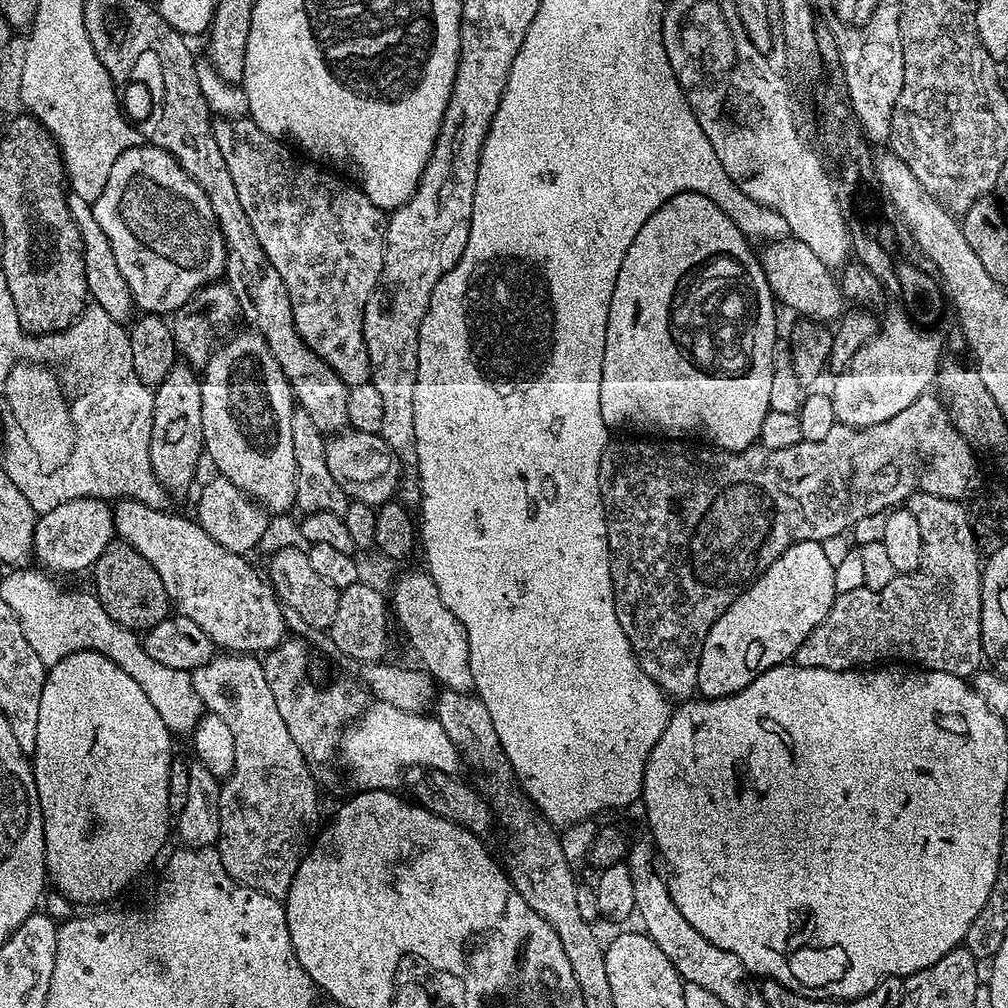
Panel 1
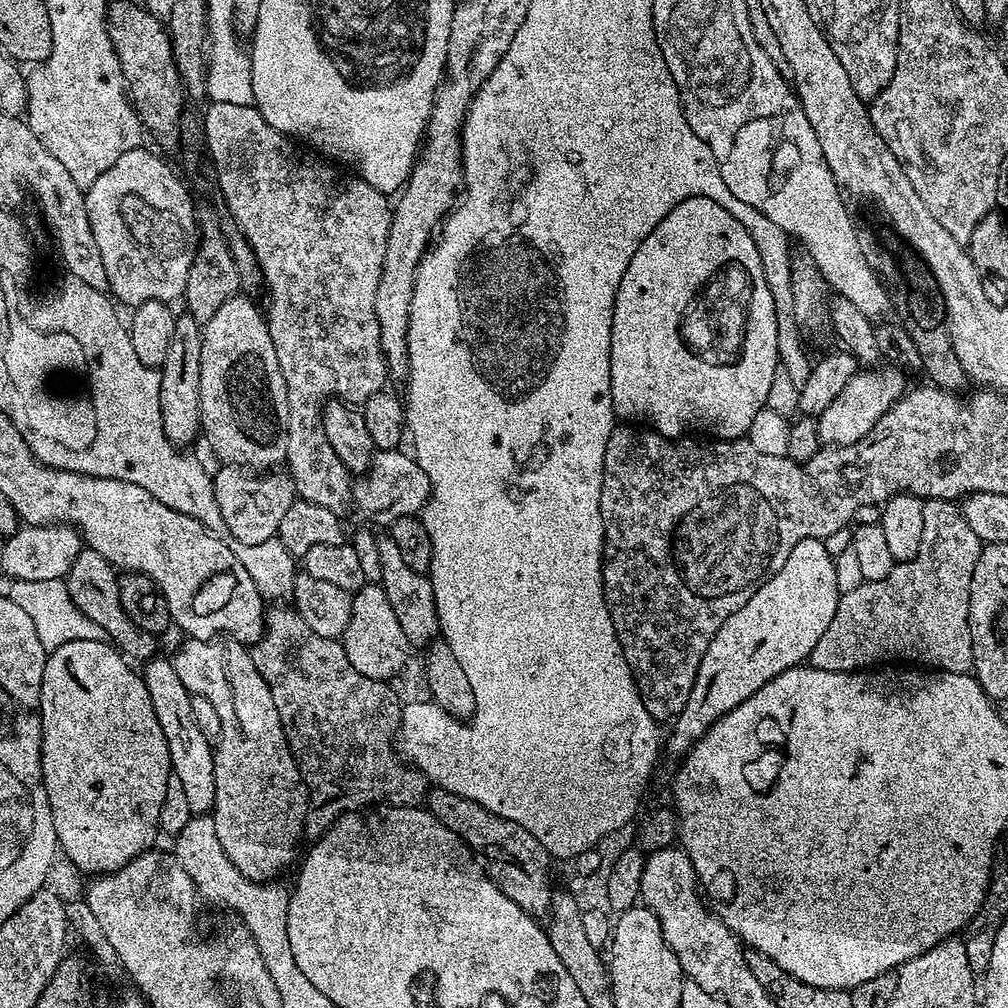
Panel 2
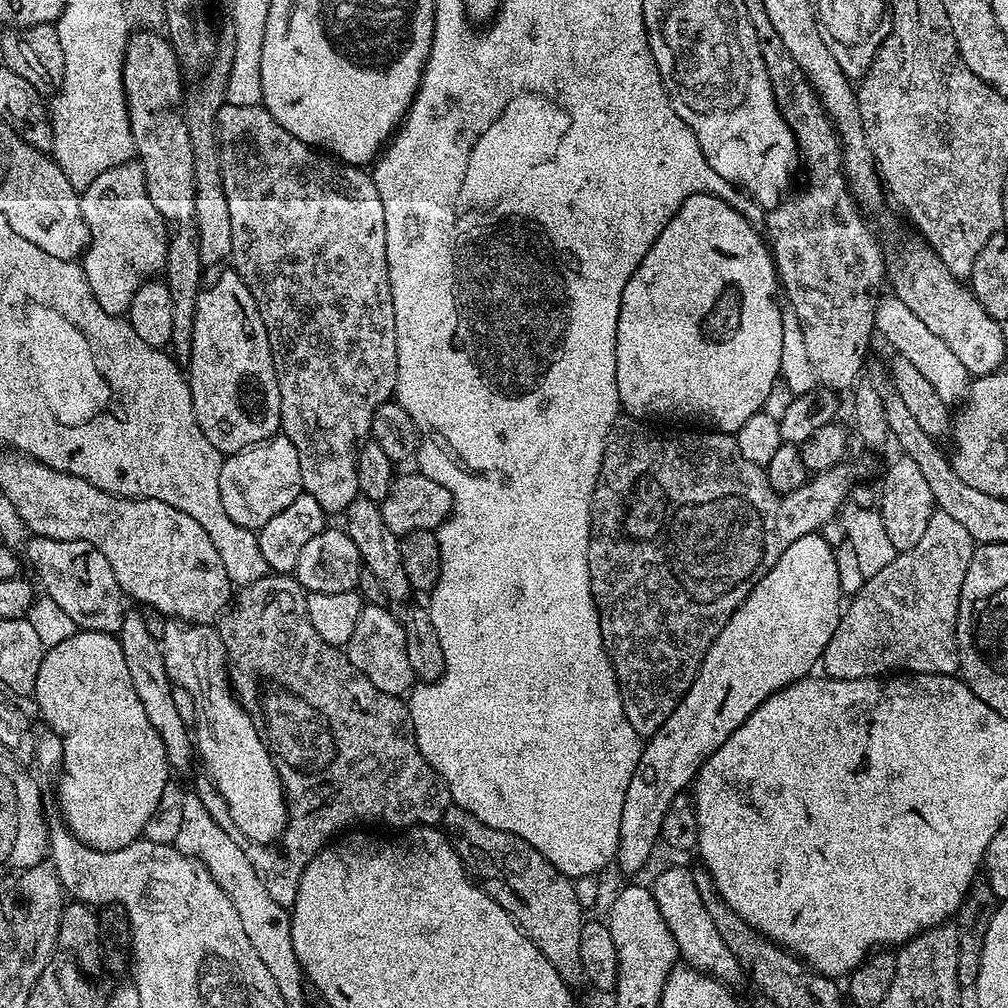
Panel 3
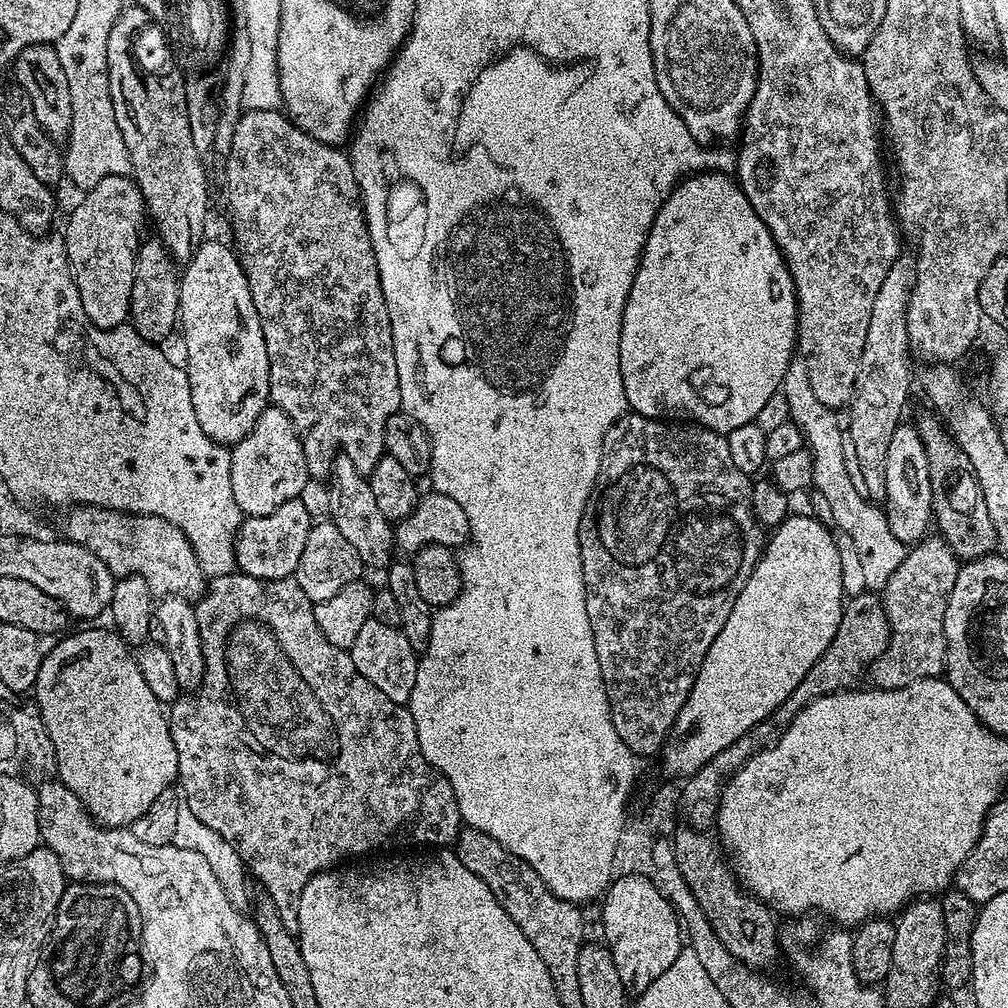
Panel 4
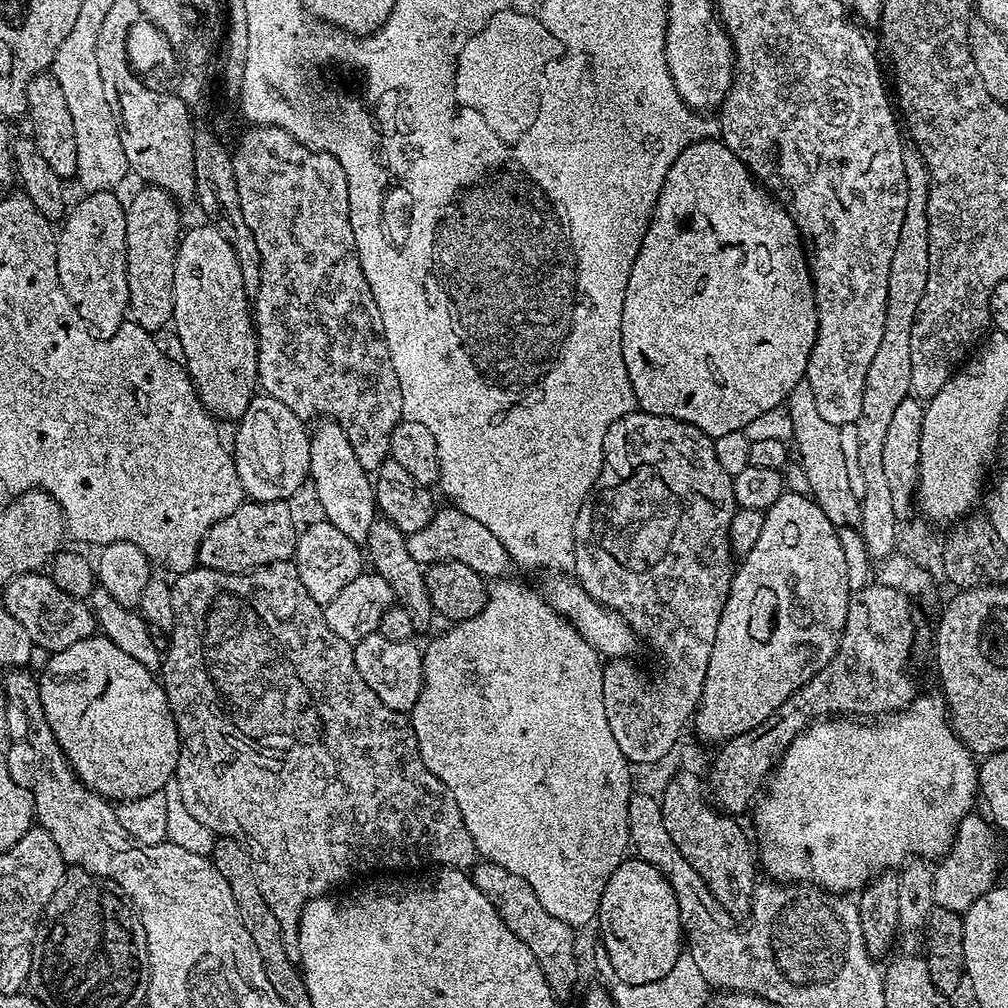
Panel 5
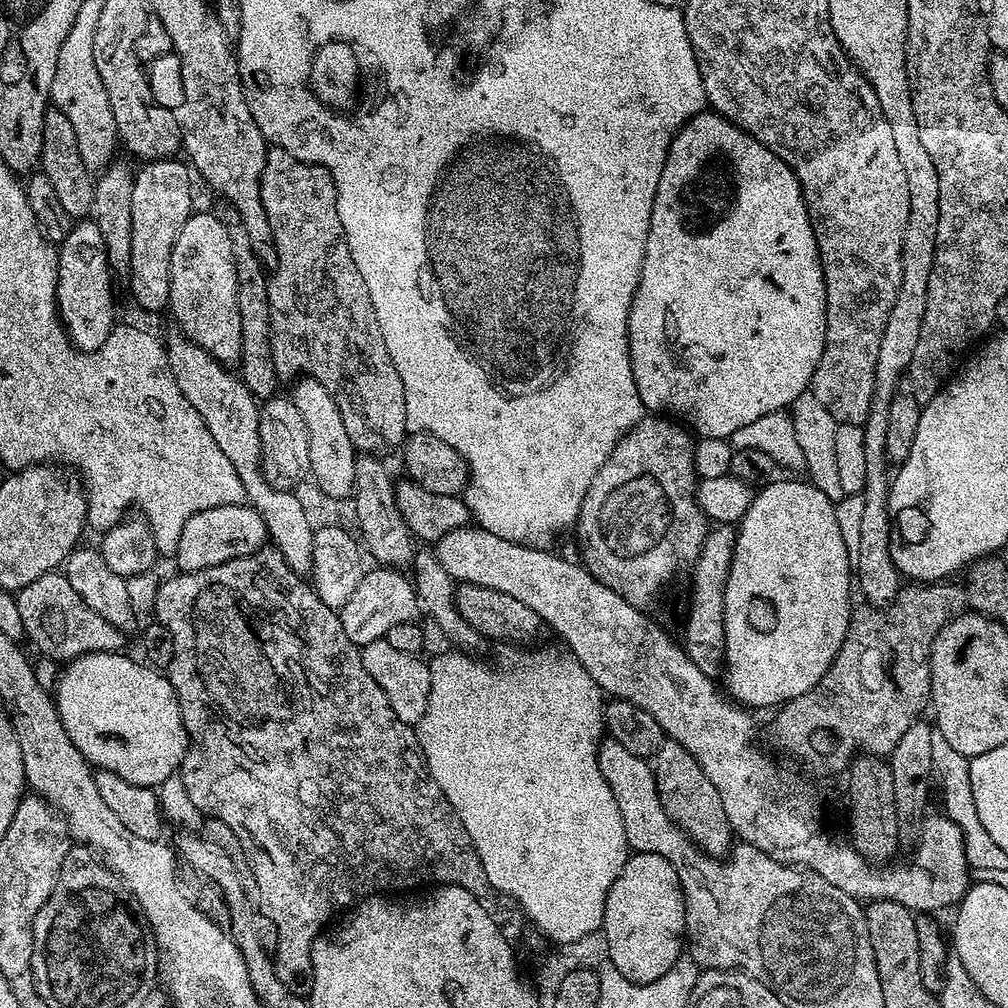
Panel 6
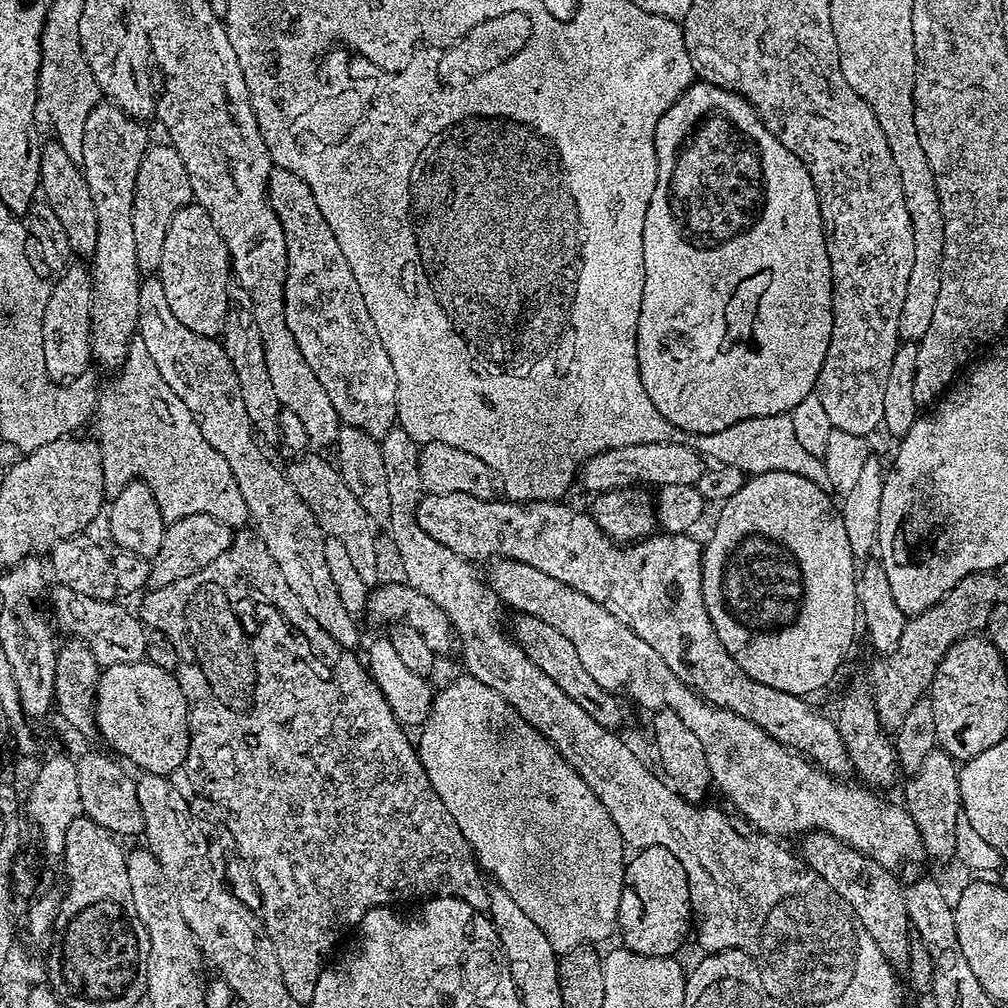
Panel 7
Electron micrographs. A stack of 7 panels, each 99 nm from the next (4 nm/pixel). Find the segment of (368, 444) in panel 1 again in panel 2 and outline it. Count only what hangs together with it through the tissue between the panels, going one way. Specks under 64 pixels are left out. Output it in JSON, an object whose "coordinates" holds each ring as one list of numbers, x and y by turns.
{"coordinates":[[377,451,366,471,353,483,352,503,373,525,389,526,403,516,423,513,432,495,430,480,407,451]]}

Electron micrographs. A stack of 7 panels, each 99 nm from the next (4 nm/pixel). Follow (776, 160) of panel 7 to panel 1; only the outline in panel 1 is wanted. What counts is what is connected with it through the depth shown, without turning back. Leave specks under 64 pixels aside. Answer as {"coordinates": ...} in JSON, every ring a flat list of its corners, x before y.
{"coordinates":[[683,192,674,198,665,200,661,208,656,208,654,214,646,218,646,222,640,225,638,234,630,242,630,246,624,250,622,258,622,270,618,270,618,278,614,282,614,294,610,298,610,314,606,322,606,350,602,358,602,390,598,390,598,402,602,402,602,422,610,430,616,428,633,428,633,433,643,434,648,438,663,438,665,440,678,440,681,442,703,442,705,445,713,448,720,448,723,452,741,452,747,448,753,447,760,439,763,419,766,418,770,409,770,378,772,377,772,359,774,354,766,356,766,364,760,364,760,372,750,374,748,380,741,382,729,382,722,380,707,380,701,378,699,373,692,372,688,364,680,356,676,356,675,349,670,347,668,340,668,295,670,294,670,285,676,284,676,275,680,273,686,265,690,266,695,260,700,260,700,252,740,252,740,257,748,260,753,256,753,249,746,246,746,237,740,231,739,226,732,221,721,208,710,198,706,198,697,192]]}

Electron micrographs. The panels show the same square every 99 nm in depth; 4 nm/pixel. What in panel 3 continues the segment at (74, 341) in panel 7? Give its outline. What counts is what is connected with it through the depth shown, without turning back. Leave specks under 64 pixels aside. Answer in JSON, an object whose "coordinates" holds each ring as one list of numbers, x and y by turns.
{"coordinates":[[136,162,119,164,106,170,106,174,98,174,98,178,94,178,94,182,90,182,90,186,83,189,80,205,82,206,82,218,88,227,88,249,82,257,86,282,90,282,90,290,98,306,102,306,106,314,124,316,138,286,159,277,165,271,170,229,164,223,162,214,158,214,154,202,150,202,144,181,144,171]]}

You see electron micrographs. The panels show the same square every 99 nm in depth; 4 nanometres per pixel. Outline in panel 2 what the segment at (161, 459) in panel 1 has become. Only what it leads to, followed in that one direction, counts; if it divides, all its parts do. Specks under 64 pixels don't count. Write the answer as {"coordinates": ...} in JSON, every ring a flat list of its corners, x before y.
{"coordinates":[[187,314,177,315,176,321,174,322,174,335,170,337,170,347,166,349,166,358,160,363,159,369,160,373,160,405,162,406,162,430,166,430,166,438,170,443,177,446,188,446,195,436,199,437,201,435,202,429,200,426,200,375,202,374,202,326,201,323,193,316]]}

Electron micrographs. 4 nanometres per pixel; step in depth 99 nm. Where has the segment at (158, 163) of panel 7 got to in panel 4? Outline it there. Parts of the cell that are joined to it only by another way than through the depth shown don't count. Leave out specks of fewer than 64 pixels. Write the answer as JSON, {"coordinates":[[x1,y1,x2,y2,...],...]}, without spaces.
{"coordinates":[[159,238,145,239,136,253,136,273,128,314,132,329,142,338,153,342,164,342,168,335,178,328,180,318,180,281,178,268,172,256]]}

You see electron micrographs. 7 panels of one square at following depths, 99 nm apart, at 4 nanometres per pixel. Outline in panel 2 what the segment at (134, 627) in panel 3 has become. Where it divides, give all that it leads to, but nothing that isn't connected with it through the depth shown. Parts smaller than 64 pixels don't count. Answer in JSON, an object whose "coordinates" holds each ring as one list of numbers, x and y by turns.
{"coordinates":[[153,655,143,665,144,685,150,694,150,702,154,706,154,715,158,717,158,726,162,726,162,734,166,738,166,750,170,750,172,776,186,790,188,811,192,814,211,813,214,806,214,768,212,754,214,751,210,740,204,737,200,724,196,721,194,697,188,687,178,678,171,659]]}

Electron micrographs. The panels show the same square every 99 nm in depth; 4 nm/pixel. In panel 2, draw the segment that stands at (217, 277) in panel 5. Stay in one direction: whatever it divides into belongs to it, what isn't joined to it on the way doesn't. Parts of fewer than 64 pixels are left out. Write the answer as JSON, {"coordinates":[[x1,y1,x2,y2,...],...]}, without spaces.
{"coordinates":[[244,294,231,296,209,320,202,324,202,374,200,375,200,426,203,439,208,439,212,452,225,465,245,470,272,470,283,465,288,459,288,407,286,406,286,382,282,378,282,370,278,366,278,354,274,354,274,342,270,338,268,322,263,311,260,312,244,297]]}

